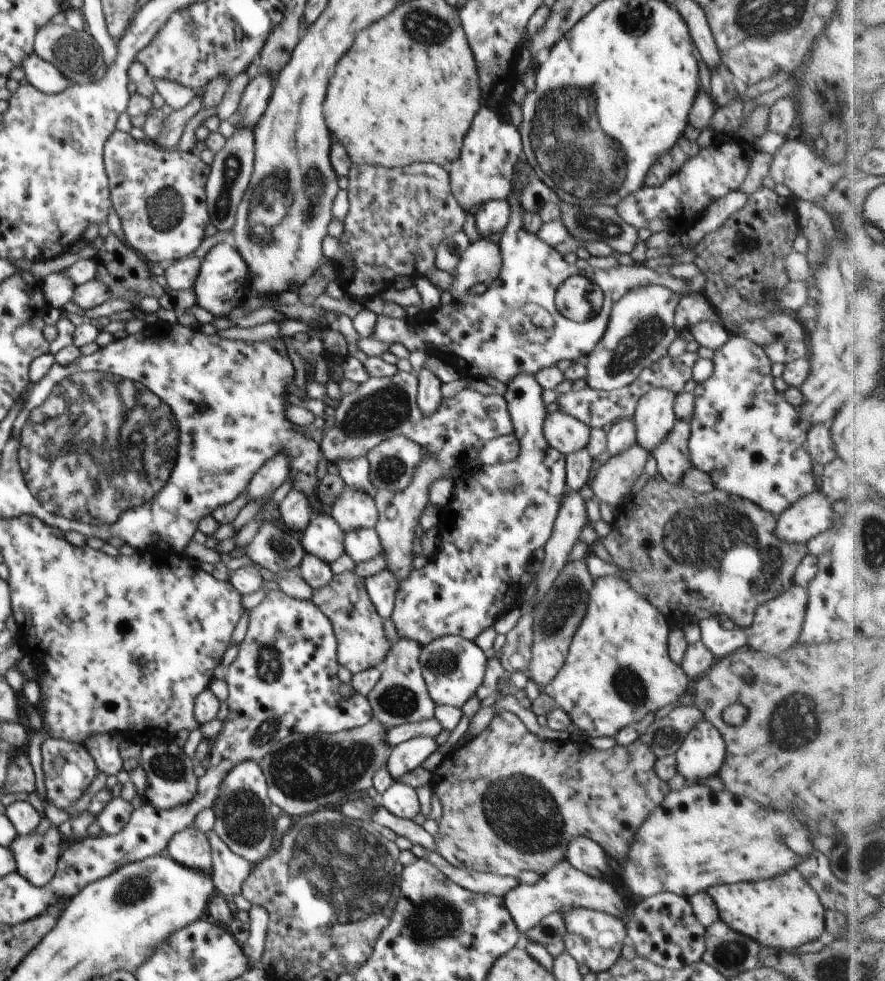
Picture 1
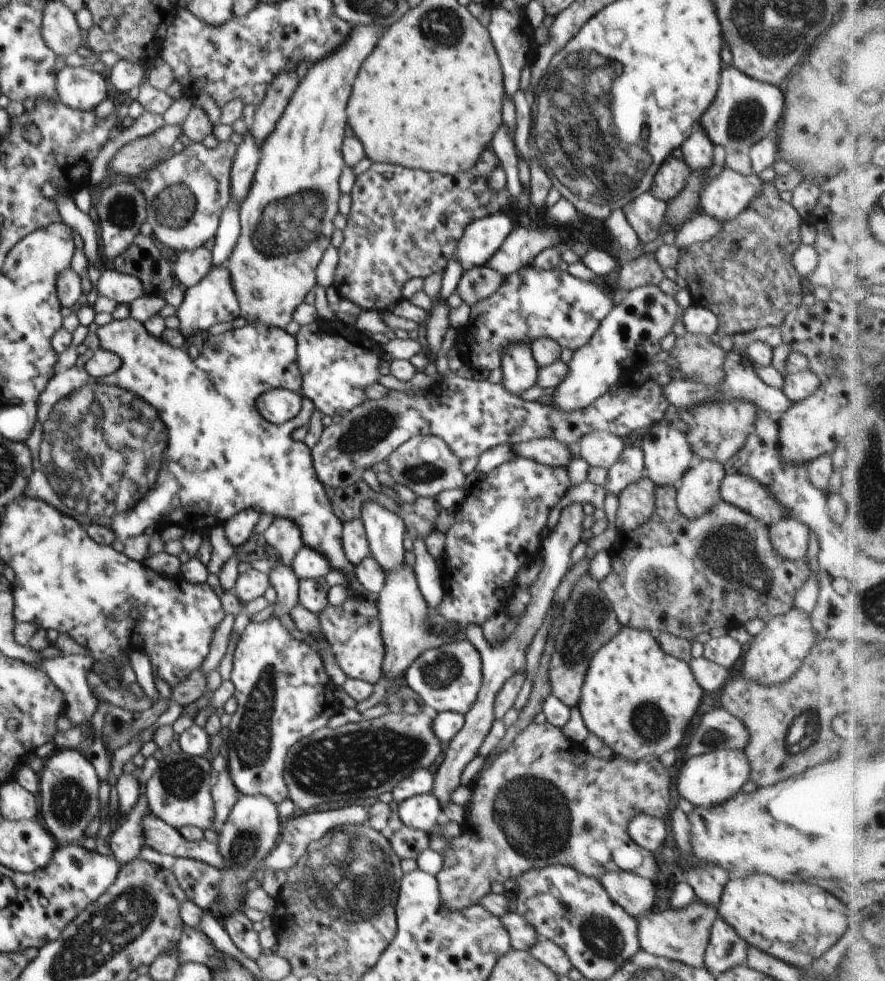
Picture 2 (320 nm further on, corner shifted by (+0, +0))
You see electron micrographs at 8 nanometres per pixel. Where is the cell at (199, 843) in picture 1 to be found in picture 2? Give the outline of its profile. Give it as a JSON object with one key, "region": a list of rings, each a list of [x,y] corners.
{"region":[[[176,857],[171,872],[191,902],[204,911],[213,909],[212,905],[218,900],[218,894],[220,894],[221,870],[192,858]]]}

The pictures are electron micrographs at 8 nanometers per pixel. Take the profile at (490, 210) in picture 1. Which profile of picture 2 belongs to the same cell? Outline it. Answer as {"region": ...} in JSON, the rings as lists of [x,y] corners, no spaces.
{"region":[[[502,212],[470,222],[458,242],[456,260],[460,260],[464,271],[474,266],[485,266],[515,227]]]}

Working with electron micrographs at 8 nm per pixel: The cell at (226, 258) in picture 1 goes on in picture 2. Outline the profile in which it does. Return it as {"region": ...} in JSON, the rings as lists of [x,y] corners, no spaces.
{"region":[[[226,264],[223,266],[213,266],[213,268],[195,286],[185,290],[182,304],[177,309],[178,319],[180,319],[180,332],[188,337],[190,333],[208,332],[211,326],[222,322],[232,323],[240,317],[240,306],[232,287],[230,270]]]}

